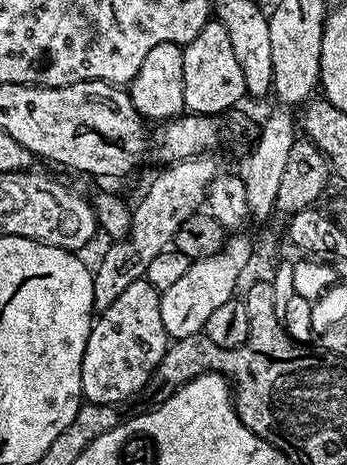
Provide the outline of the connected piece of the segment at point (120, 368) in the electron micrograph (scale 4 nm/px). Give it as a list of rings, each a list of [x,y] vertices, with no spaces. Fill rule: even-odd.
[[[147,279],[135,281],[93,320],[82,359],[82,391],[85,402],[94,405],[119,405],[121,401],[127,401],[135,393],[141,392],[151,382],[152,373],[158,363],[162,363],[162,355],[166,355],[170,344],[166,327],[162,327],[160,295],[161,290],[153,287]]]

